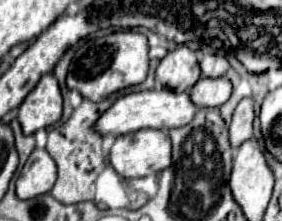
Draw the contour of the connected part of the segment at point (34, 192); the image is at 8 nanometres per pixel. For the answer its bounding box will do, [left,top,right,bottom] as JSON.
[17,148,57,200]

